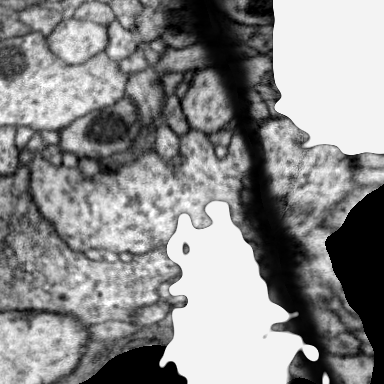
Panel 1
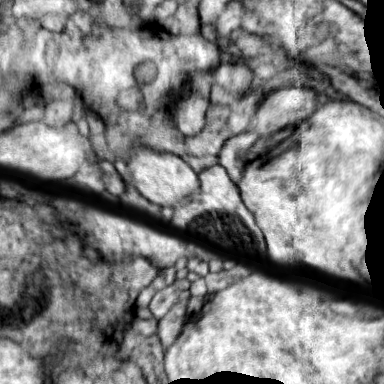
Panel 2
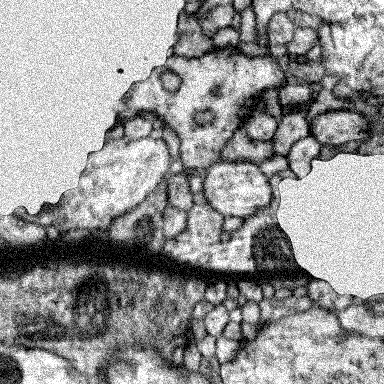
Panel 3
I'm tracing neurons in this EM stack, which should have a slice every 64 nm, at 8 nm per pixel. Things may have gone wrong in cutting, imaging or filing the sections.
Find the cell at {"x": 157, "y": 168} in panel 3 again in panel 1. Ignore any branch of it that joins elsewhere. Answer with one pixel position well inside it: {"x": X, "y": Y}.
{"x": 10, "y": 83}

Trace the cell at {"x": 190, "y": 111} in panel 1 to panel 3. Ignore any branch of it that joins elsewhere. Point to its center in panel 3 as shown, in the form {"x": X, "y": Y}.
{"x": 233, "y": 189}

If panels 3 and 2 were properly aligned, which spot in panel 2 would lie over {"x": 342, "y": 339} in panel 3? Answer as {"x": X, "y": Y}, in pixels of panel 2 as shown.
{"x": 284, "y": 296}

